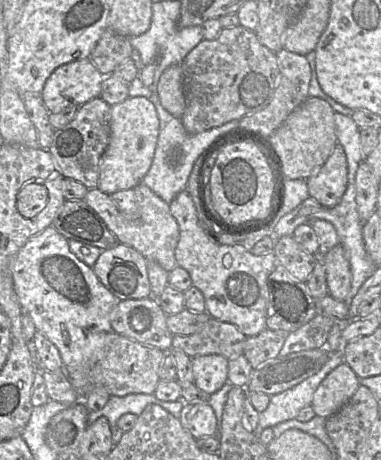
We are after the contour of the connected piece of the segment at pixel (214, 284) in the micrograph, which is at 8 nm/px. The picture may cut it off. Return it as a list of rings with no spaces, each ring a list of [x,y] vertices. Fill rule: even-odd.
[[[187,190],[180,192],[169,206],[179,228],[177,266],[189,273],[192,285],[203,294],[206,312],[213,319],[233,324],[246,337],[258,335],[267,328],[268,278],[278,264],[274,253],[256,256],[242,245],[228,246],[214,241],[200,226]]]

